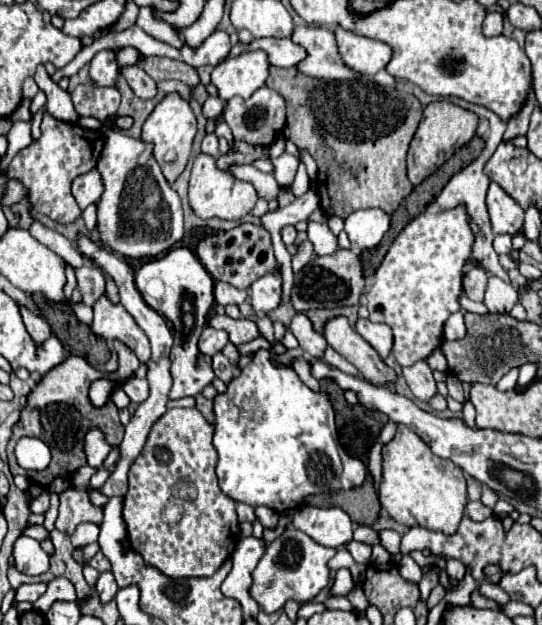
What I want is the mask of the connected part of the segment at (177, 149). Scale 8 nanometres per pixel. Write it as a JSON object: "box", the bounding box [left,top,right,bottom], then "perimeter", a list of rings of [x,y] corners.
{"box":[141,93,197,183],"perimeter":[[[167,93],[151,111],[151,115],[147,117],[147,121],[143,123],[143,133],[141,139],[147,143],[153,143],[153,155],[155,159],[161,163],[161,171],[165,175],[165,179],[169,183],[173,183],[185,169],[187,161],[189,161],[189,153],[191,153],[191,143],[197,131],[197,121],[195,115],[189,107],[189,101],[185,101],[179,93]]]}

